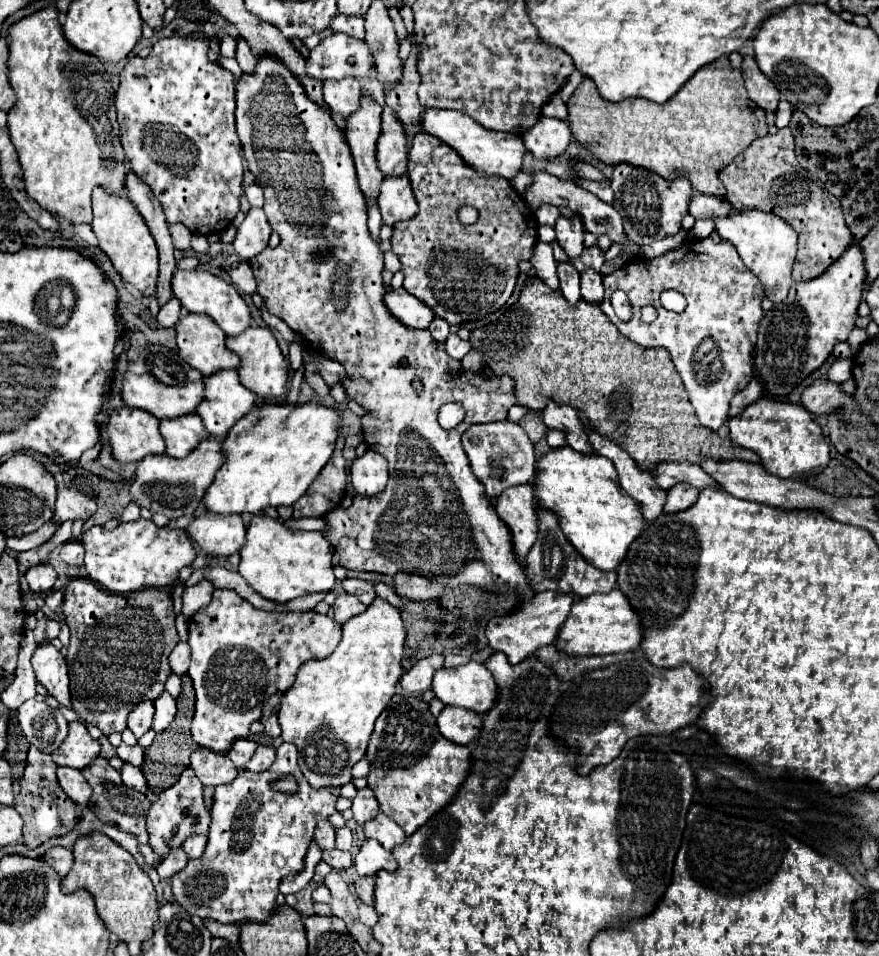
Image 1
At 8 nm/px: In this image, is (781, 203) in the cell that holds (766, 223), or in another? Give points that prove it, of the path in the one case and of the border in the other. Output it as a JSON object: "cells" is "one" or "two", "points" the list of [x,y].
{"cells":"two","points":[[732,209],[736,209],[736,211],[757,209],[761,212],[775,214],[775,216],[785,220],[797,232],[798,252],[792,269],[794,282]]}

